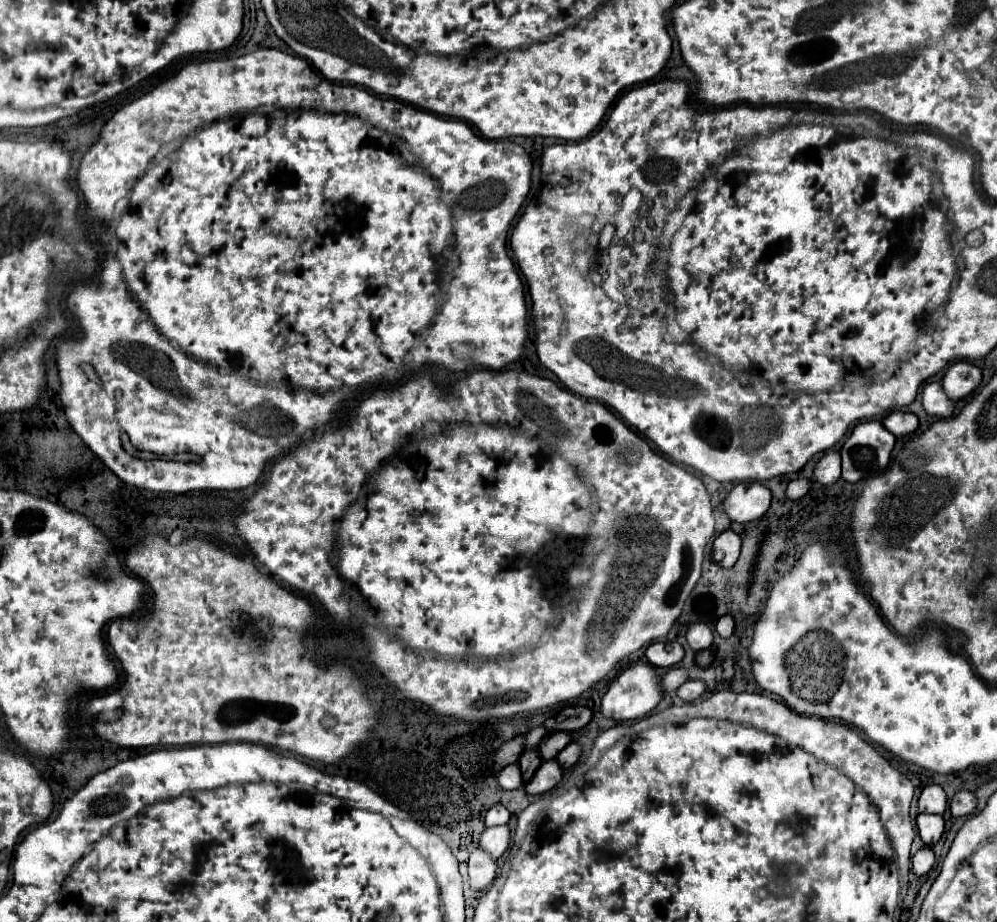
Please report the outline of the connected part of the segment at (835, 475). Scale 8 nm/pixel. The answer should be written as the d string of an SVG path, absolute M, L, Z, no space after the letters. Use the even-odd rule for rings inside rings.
M829 449L815 467L815 479L821 485L831 485L841 477L841 455L833 449Z

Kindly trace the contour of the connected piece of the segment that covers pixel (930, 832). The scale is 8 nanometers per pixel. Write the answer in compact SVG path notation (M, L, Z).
M919 813L917 815L917 829L925 845L937 843L943 835L943 817L931 815L931 813Z

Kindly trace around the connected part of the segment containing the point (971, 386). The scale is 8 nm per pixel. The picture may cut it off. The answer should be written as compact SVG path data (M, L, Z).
M969 361L953 363L943 377L943 389L951 401L959 401L971 395L979 387L979 383L981 383L981 369Z

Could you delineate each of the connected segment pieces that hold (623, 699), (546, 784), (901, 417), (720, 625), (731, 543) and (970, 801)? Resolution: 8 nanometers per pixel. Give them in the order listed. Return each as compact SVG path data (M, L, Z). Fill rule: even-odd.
M631 663L601 699L601 713L615 721L645 717L663 697L661 677L649 663Z
M553 759L553 761L543 761L541 767L537 769L537 773L533 775L533 779L525 785L525 791L531 795L543 795L547 791L551 791L563 777L563 769L561 765Z
M893 411L891 415L885 417L883 425L895 437L905 437L905 435L911 435L919 427L919 421L917 421L917 415L909 413L909 411Z
M723 615L723 617L719 617L717 623L715 623L715 631L717 631L721 637L725 637L725 639L731 637L733 627L735 627L735 621L733 621L731 615Z
M725 529L713 541L713 561L721 567L733 567L735 561L739 559L739 549L741 537L735 531Z
M959 791L953 795L953 799L949 801L949 809L953 813L953 817L963 817L963 815L971 815L977 807L977 797L971 791Z

